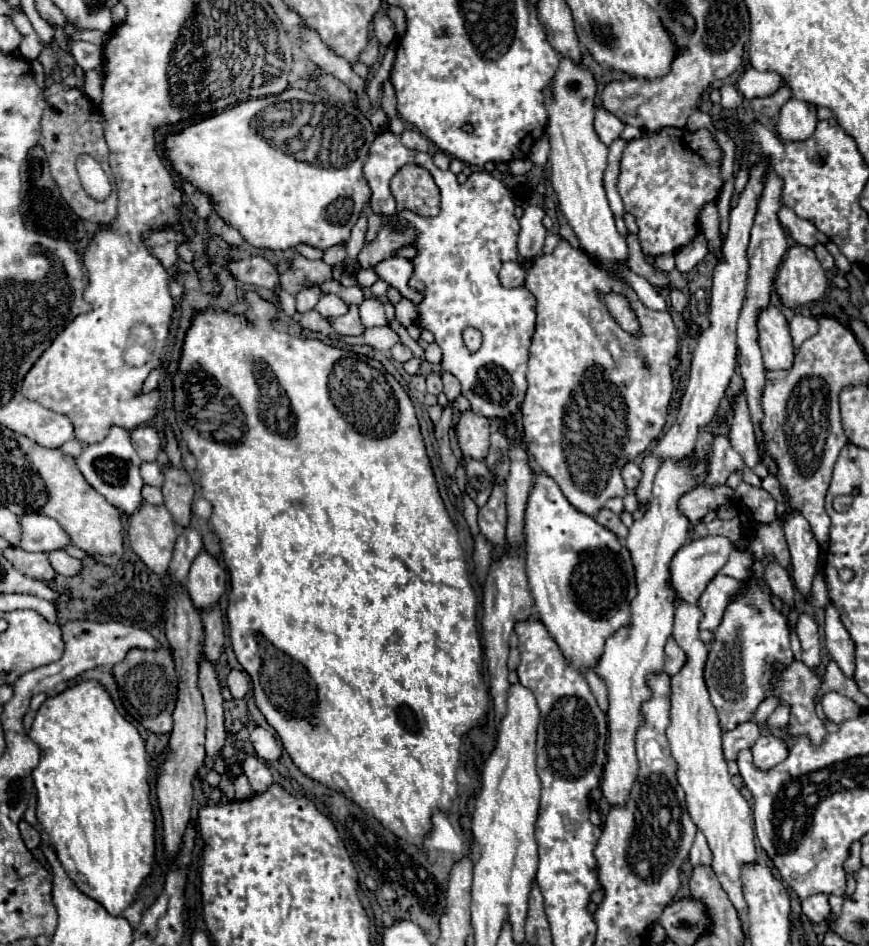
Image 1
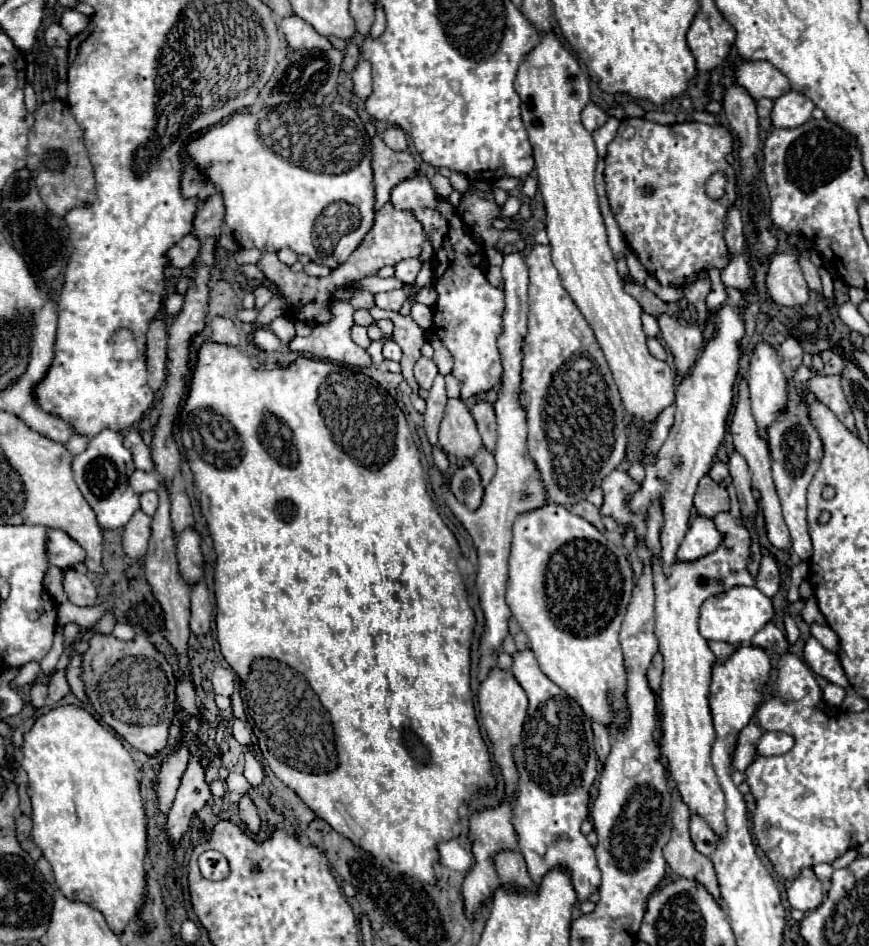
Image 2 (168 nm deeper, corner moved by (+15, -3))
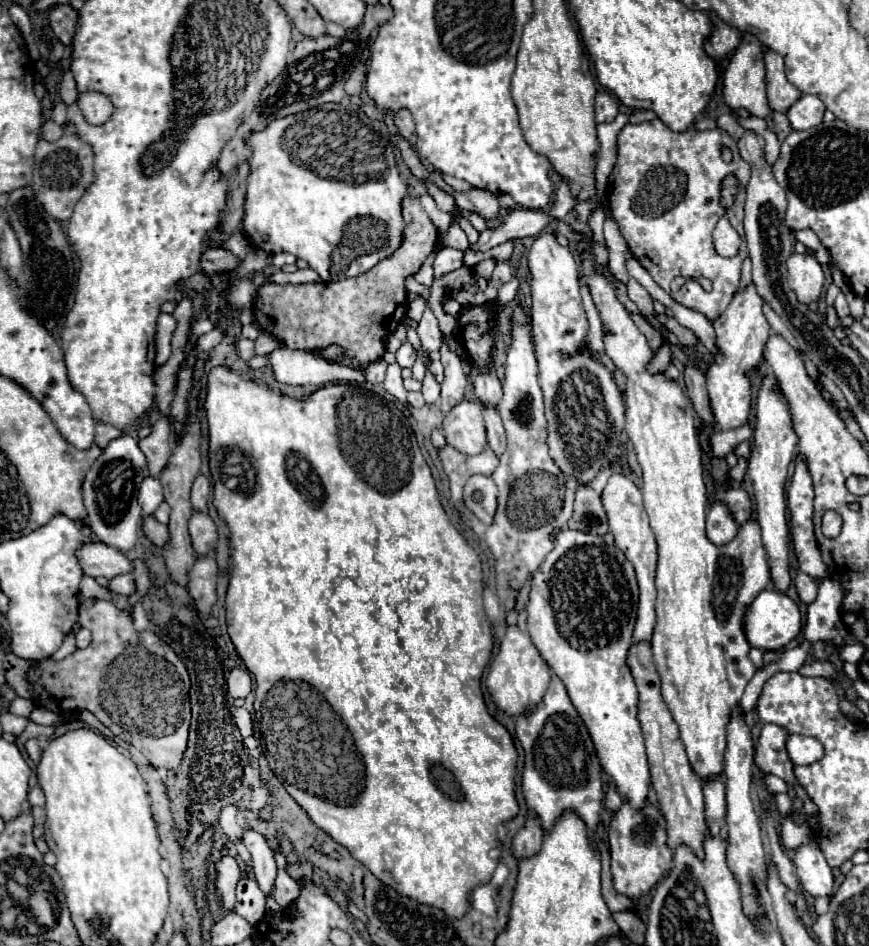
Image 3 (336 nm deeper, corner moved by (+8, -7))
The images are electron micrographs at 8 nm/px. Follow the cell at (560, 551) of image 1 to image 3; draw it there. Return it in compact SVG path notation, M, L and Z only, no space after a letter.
M563 528L555 532L553 542L555 548L533 574L527 600L527 630L547 666L563 680L573 706L591 734L603 770L615 782L619 794L629 800L633 808L641 808L649 794L649 766L643 732L637 718L639 694L631 668L627 666L627 652L631 648L631 632L639 602L635 570L623 552L619 552L615 546L611 550L601 536L591 536L575 528Z

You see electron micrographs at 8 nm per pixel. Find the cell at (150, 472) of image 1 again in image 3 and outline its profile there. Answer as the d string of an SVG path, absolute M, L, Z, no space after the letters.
M147 476L139 488L139 504L145 514L153 514L157 506L163 502L163 490L161 482L153 476Z

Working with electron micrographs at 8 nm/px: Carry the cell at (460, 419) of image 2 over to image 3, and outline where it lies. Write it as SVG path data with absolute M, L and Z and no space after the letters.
M459 402L443 420L443 432L449 446L461 454L479 454L487 446L483 412L477 402Z

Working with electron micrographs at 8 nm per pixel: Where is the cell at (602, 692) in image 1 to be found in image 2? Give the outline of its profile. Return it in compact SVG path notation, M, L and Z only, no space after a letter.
M592 724L594 728L594 740L596 740L596 754L600 758L600 762L604 764L608 754L610 754L610 734L606 732L606 728L602 724Z

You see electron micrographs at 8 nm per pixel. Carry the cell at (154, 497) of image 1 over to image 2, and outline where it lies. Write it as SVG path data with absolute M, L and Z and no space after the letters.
M146 492L146 494L142 494L142 496L140 496L140 504L142 504L142 510L152 516L152 514L156 512L156 508L158 508L158 494L156 494L156 492Z

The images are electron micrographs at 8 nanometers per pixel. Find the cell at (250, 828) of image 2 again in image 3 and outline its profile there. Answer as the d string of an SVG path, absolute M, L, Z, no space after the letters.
M247 828L245 834L243 834L243 842L253 858L253 868L255 868L255 878L263 890L263 894L267 896L267 912L281 912L283 908L269 896L271 890L273 890L273 880L275 880L275 874L277 874L277 864L275 864L275 858L273 858L273 850L271 846L267 844L265 836L259 834L257 830L251 830Z

